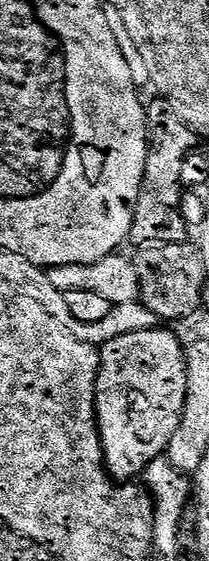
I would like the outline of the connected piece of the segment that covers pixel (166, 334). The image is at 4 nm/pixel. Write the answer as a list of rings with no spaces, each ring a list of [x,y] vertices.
[[[145,330],[116,334],[102,344],[99,353],[99,373],[95,376],[95,418],[106,466],[119,475],[139,475],[160,458],[159,454],[164,454],[170,439],[177,432],[186,403],[184,344],[179,344],[178,337],[171,331]]]

